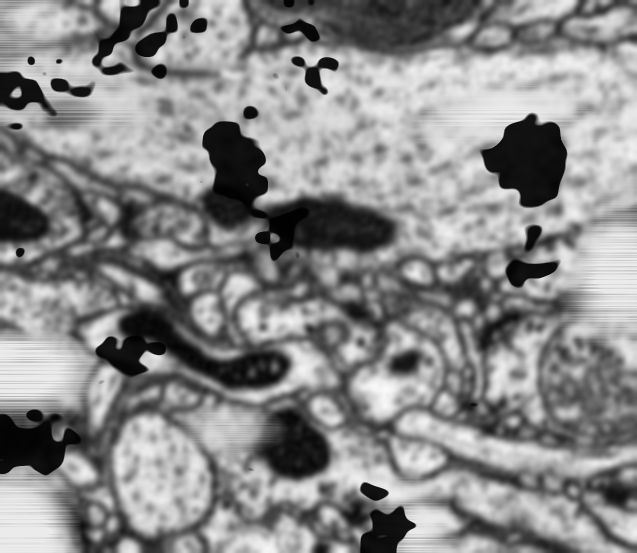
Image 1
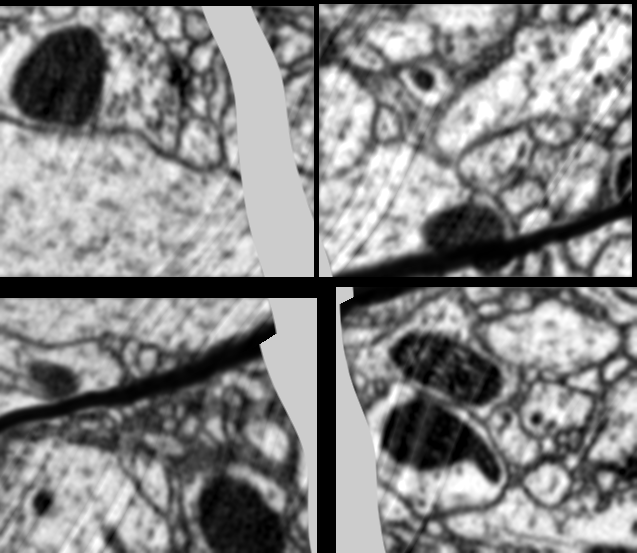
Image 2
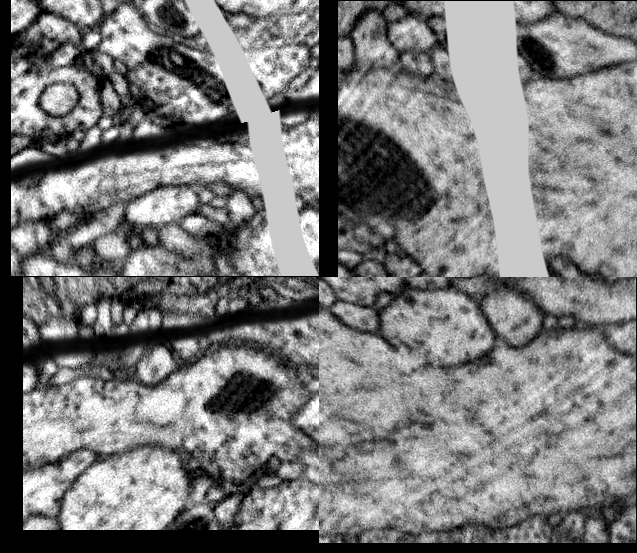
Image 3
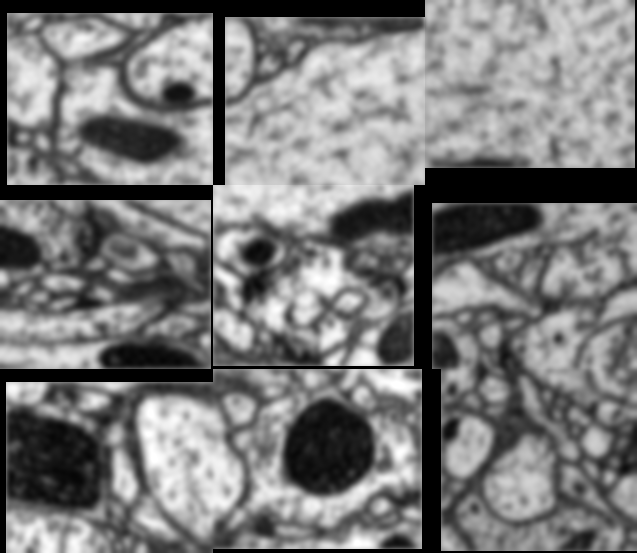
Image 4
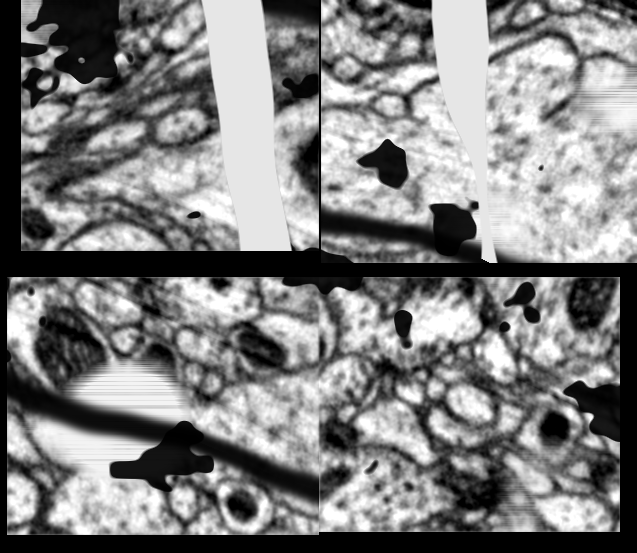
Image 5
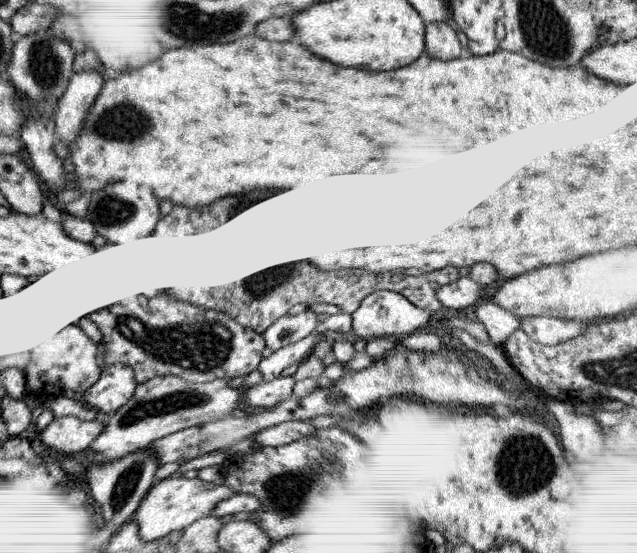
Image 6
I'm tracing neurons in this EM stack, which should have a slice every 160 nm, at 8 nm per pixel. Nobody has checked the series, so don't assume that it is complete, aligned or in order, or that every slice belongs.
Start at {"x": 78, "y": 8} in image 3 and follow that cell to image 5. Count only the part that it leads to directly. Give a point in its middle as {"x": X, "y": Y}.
{"x": 184, "y": 500}

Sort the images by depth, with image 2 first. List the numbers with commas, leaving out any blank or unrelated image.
2, 6, 5, 3, 1, 4

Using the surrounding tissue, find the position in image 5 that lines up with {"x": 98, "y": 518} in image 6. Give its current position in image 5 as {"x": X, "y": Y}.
{"x": 527, "y": 507}

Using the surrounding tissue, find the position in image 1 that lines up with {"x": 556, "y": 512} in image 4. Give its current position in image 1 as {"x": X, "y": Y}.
{"x": 507, "y": 537}

